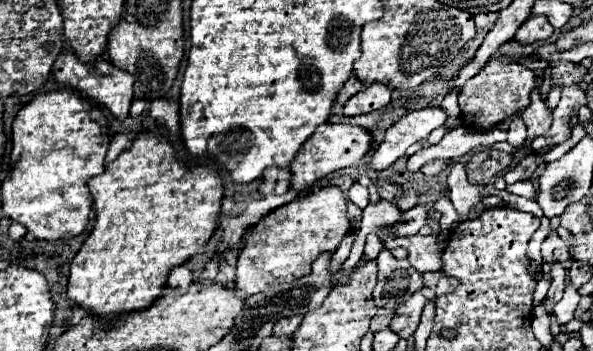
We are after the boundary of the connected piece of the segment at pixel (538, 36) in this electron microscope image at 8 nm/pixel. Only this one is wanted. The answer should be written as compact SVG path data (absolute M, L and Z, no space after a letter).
M530 16L516 32L514 40L522 44L532 44L532 42L542 42L552 34L552 24L548 22L546 16Z

